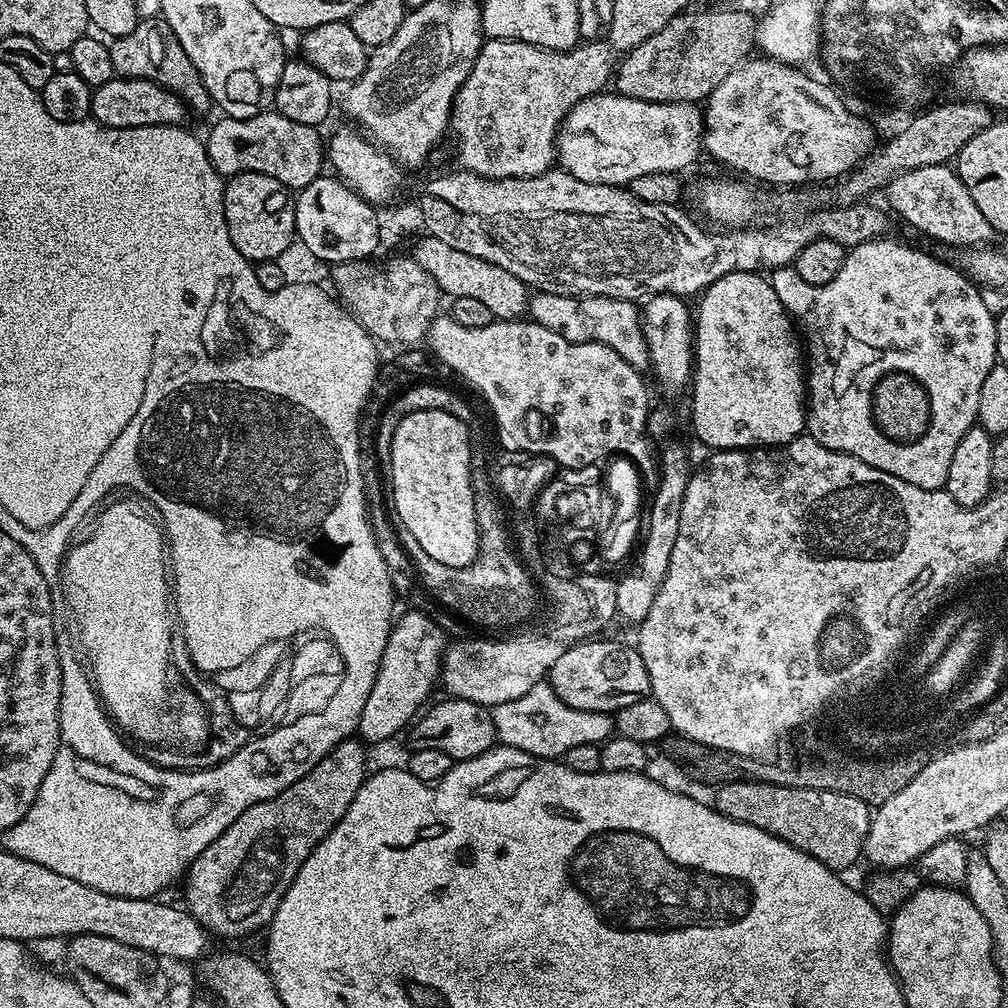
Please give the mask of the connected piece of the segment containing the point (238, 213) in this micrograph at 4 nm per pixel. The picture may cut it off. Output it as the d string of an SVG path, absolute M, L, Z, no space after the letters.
M239 172L224 185L226 226L238 253L248 261L280 260L296 234L296 202L293 193L282 182L266 174Z

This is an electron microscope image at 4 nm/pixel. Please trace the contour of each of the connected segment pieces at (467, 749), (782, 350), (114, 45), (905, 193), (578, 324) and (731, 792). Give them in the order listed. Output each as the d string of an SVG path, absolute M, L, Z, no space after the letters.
M444 698L441 704L434 704L411 725L407 733L412 743L411 751L438 750L448 755L453 762L459 762L489 752L497 743L492 714L485 705L455 698Z
M759 272L728 273L704 289L699 300L700 305L694 308L694 371L690 381L693 434L708 450L783 446L795 440L806 428L802 344L792 317L774 294L771 279Z
M163 18L141 19L130 34L115 37L108 44L110 50L110 62L114 62L116 76L129 80L149 80L169 88L177 98L189 109L196 112L213 111L212 95L206 90L206 82L202 82L202 74L190 62L186 50L182 50L182 42L170 30L170 26Z
M948 164L916 167L897 173L884 188L889 206L908 224L924 235L950 246L983 247L993 243L995 229L974 203L955 169Z
M536 292L530 300L530 316L535 323L546 326L546 330L554 330L554 334L562 334L570 342L598 342L610 346L614 354L622 354L630 366L641 370L649 367L647 342L641 324L641 309L631 300L615 300L609 296L559 296L549 292Z
M753 778L721 784L716 789L714 807L726 818L758 826L758 830L766 830L782 842L790 842L790 846L818 858L818 862L837 874L843 873L843 868L850 867L856 859L861 859L872 821L870 805L850 794L792 789Z

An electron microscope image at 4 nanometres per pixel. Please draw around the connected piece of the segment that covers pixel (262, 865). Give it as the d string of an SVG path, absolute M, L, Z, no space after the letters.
M359 739L343 740L332 749L332 753L322 758L322 762L318 762L318 766L314 766L314 770L274 798L250 806L221 836L214 838L202 854L193 858L186 869L188 885L184 888L183 903L186 911L204 927L205 932L213 937L248 936L259 928L260 931L267 929L302 862L310 858L318 842L322 842L328 831L344 817L346 810L350 810L350 802L354 802L366 779L364 751L365 745Z

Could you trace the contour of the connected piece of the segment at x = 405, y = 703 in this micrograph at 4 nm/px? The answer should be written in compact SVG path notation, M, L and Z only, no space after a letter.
M408 612L393 623L374 686L366 698L366 706L362 706L358 736L365 745L380 744L400 731L403 733L413 723L417 713L429 703L432 687L435 684L437 687L445 651L444 632L426 613Z

